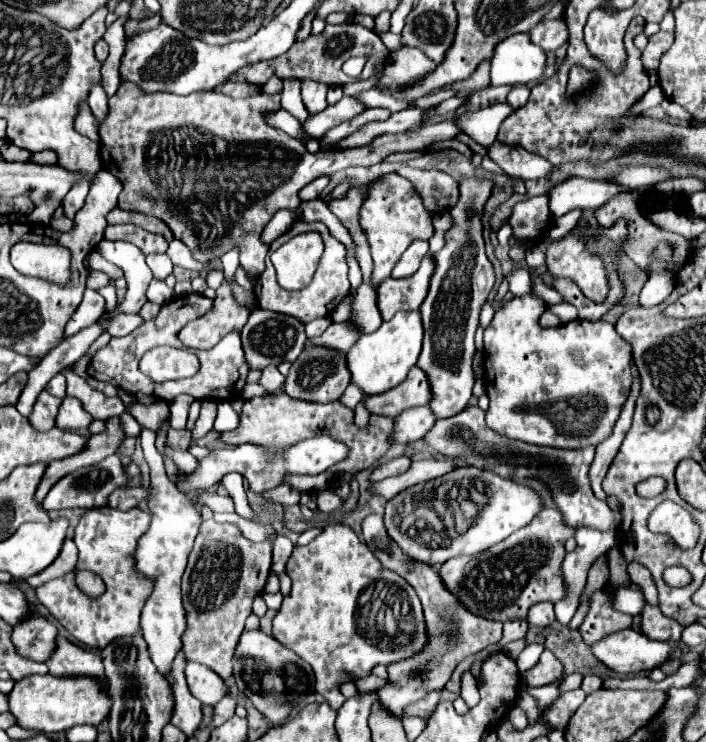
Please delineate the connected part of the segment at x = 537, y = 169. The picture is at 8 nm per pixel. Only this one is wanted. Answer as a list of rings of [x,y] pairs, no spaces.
[[[495,140],[487,148],[487,154],[503,172],[507,172],[511,176],[519,176],[523,180],[543,178],[551,170],[551,164],[547,160],[543,160],[541,156],[527,152],[521,146],[503,144],[499,140]]]

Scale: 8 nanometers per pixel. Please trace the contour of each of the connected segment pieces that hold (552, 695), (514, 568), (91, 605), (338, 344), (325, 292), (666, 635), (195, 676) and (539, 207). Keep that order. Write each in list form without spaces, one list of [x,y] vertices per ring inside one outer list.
[[[559,682],[549,684],[549,686],[543,686],[543,688],[529,688],[527,694],[535,696],[535,698],[539,700],[539,708],[543,710],[545,706],[549,706],[549,704],[561,694],[561,692],[559,692]]]
[[[543,510],[535,516],[535,522],[513,532],[501,544],[475,556],[455,556],[443,564],[439,574],[443,582],[471,612],[477,616],[487,616],[489,620],[525,620],[533,604],[549,600],[559,602],[567,594],[567,586],[561,572],[561,562],[565,558],[565,540],[575,534],[575,528],[563,522],[561,512]]]
[[[109,506],[89,510],[81,518],[73,536],[79,548],[77,568],[91,570],[101,576],[107,590],[99,598],[89,598],[75,586],[75,572],[49,580],[37,588],[37,600],[61,622],[61,626],[71,636],[75,636],[85,646],[103,650],[111,640],[119,636],[133,636],[141,630],[139,618],[143,600],[147,598],[147,592],[151,592],[151,588],[147,588],[147,580],[143,580],[143,576],[135,576],[135,562],[131,562],[131,556],[139,536],[143,536],[143,532],[147,530],[149,518],[149,512],[143,512],[141,508],[121,512]]]
[[[341,322],[341,324],[331,324],[319,338],[307,340],[307,344],[323,344],[327,348],[335,348],[339,352],[349,352],[351,346],[359,340],[361,332],[351,324],[351,322]]]
[[[335,238],[333,242],[337,242],[335,248],[327,246],[327,254],[335,254],[337,256],[337,262],[325,262],[325,272],[317,272],[317,282],[311,282],[309,286],[301,288],[301,290],[285,290],[277,284],[277,278],[275,278],[275,268],[267,256],[265,260],[265,272],[259,276],[259,280],[255,282],[255,298],[257,298],[257,304],[259,308],[265,308],[265,310],[273,310],[273,312],[281,312],[281,314],[289,314],[289,316],[295,316],[299,320],[303,320],[305,324],[315,320],[315,318],[325,318],[333,312],[333,308],[341,302],[343,296],[347,296],[349,292],[349,280],[347,280],[347,262],[345,262],[345,246]]]
[[[647,604],[641,616],[643,616],[643,622],[641,622],[643,632],[653,640],[679,640],[683,626],[675,624],[675,620],[667,620],[667,616],[659,612],[659,608]]]
[[[189,662],[185,668],[185,676],[189,682],[191,694],[197,700],[201,700],[201,704],[205,704],[205,706],[213,708],[223,696],[229,694],[229,686],[225,684],[225,680],[207,666]]]
[[[533,196],[523,202],[517,202],[513,206],[509,224],[513,226],[513,234],[517,238],[539,242],[543,238],[543,234],[547,232],[547,228],[551,226],[547,196]]]

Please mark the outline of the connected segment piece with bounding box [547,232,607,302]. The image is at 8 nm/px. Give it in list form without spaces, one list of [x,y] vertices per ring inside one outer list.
[[[579,232],[575,236],[565,236],[547,250],[547,270],[553,278],[565,276],[575,280],[593,302],[603,302],[607,296],[603,262],[585,252],[585,240]]]

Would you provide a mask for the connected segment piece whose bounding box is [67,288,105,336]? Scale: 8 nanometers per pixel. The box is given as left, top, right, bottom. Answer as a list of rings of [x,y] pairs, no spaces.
[[[87,288],[85,296],[83,296],[83,302],[77,308],[77,314],[73,314],[69,324],[67,324],[67,336],[75,334],[79,328],[91,326],[103,314],[105,314],[105,300],[103,300],[103,296],[97,290]]]

